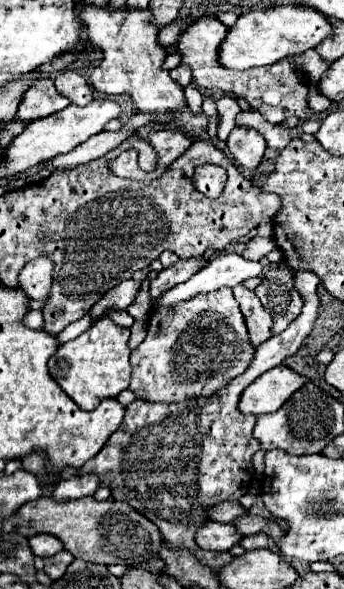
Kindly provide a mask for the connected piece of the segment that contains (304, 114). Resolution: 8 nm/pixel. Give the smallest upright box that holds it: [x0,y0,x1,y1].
[178,19,312,123]

